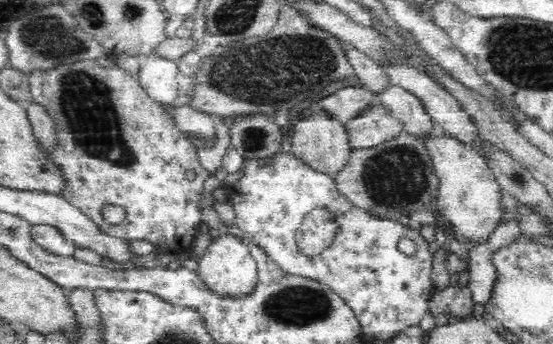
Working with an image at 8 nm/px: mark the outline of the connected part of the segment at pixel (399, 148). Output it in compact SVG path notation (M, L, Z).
M405 130L375 147L351 148L347 165L334 176L338 191L352 206L394 221L431 208L439 189L433 158L424 140L409 135Z

